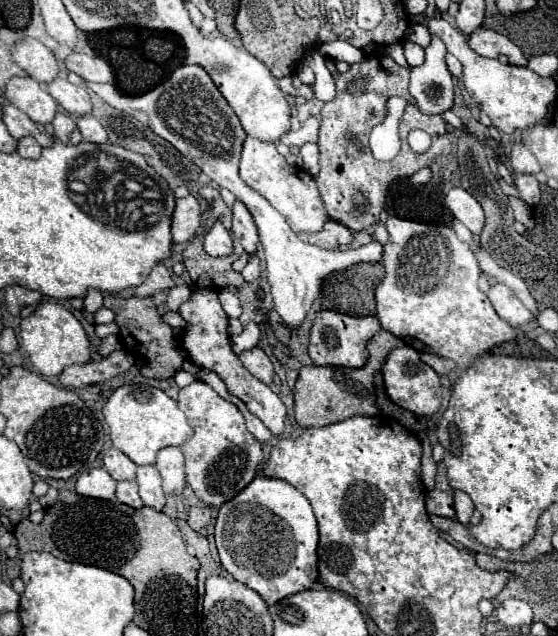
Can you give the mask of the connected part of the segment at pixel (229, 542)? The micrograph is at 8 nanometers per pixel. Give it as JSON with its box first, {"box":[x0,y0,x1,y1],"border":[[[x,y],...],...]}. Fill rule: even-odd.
{"box":[216,477,318,605],"border":[[[256,477],[232,501],[220,507],[216,519],[216,547],[224,569],[240,583],[254,589],[268,605],[310,589],[318,581],[318,523],[310,501],[282,479]]]}

